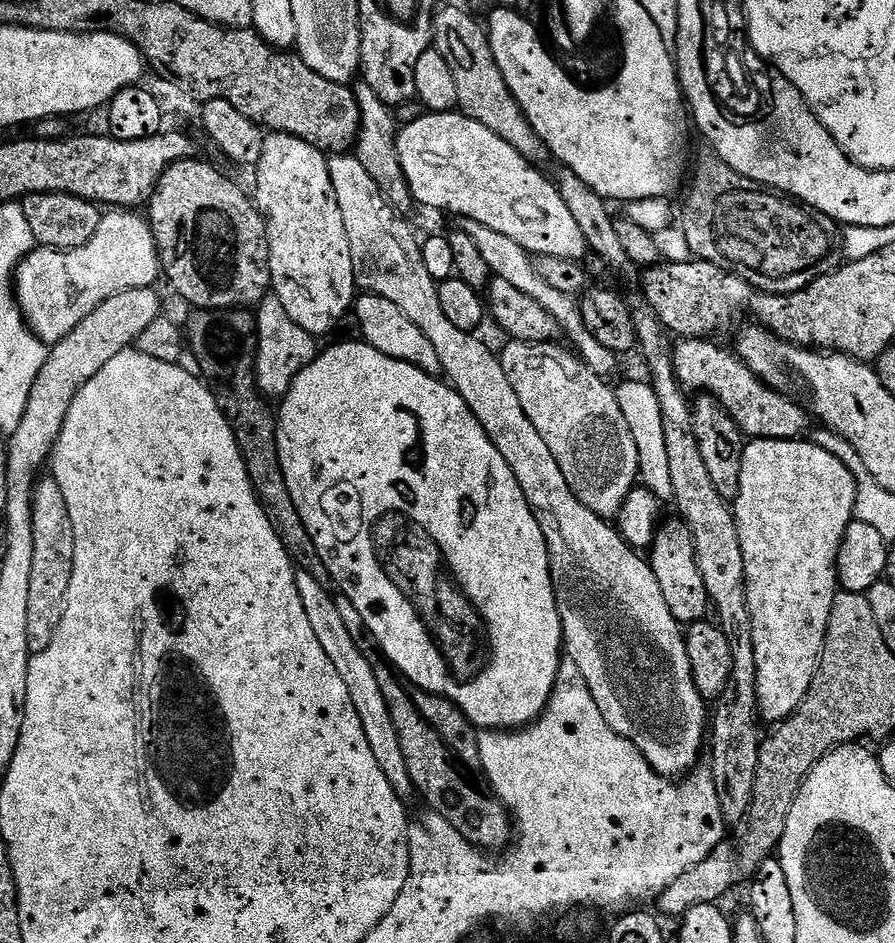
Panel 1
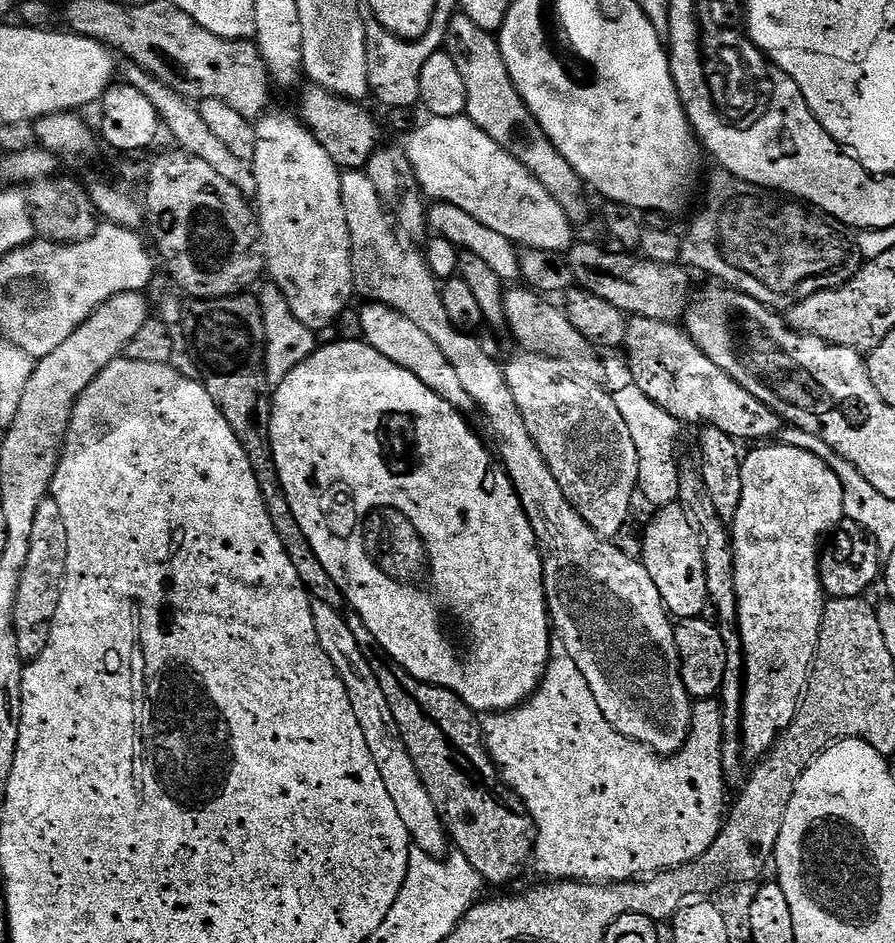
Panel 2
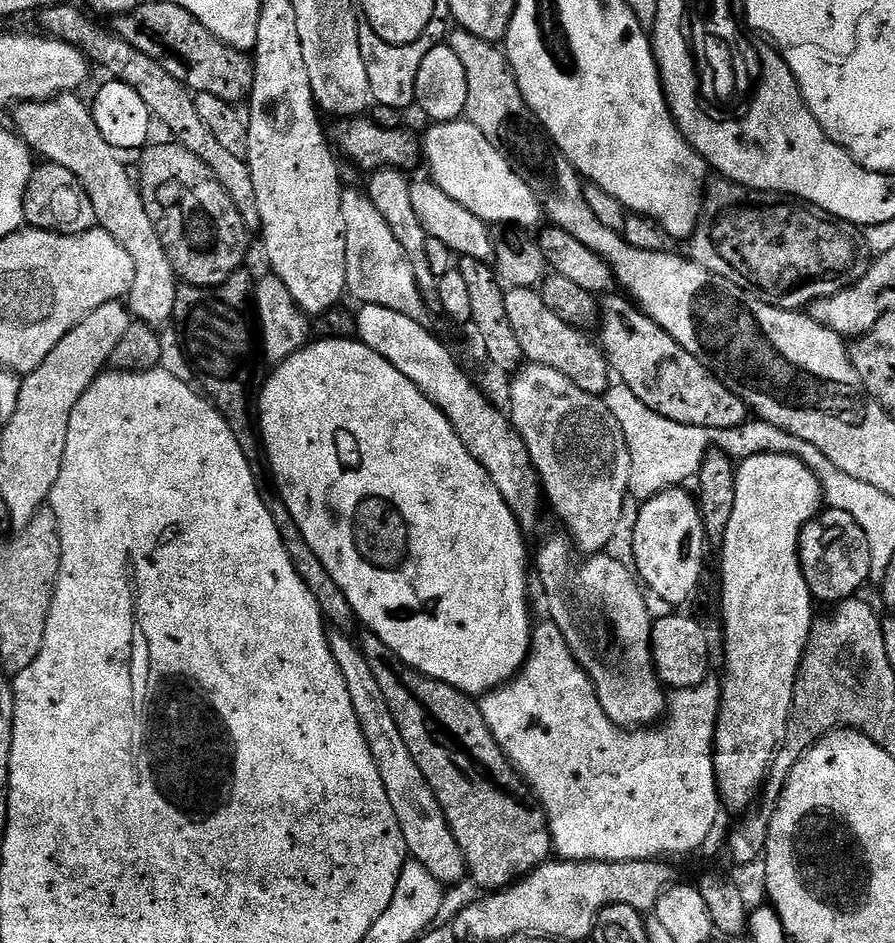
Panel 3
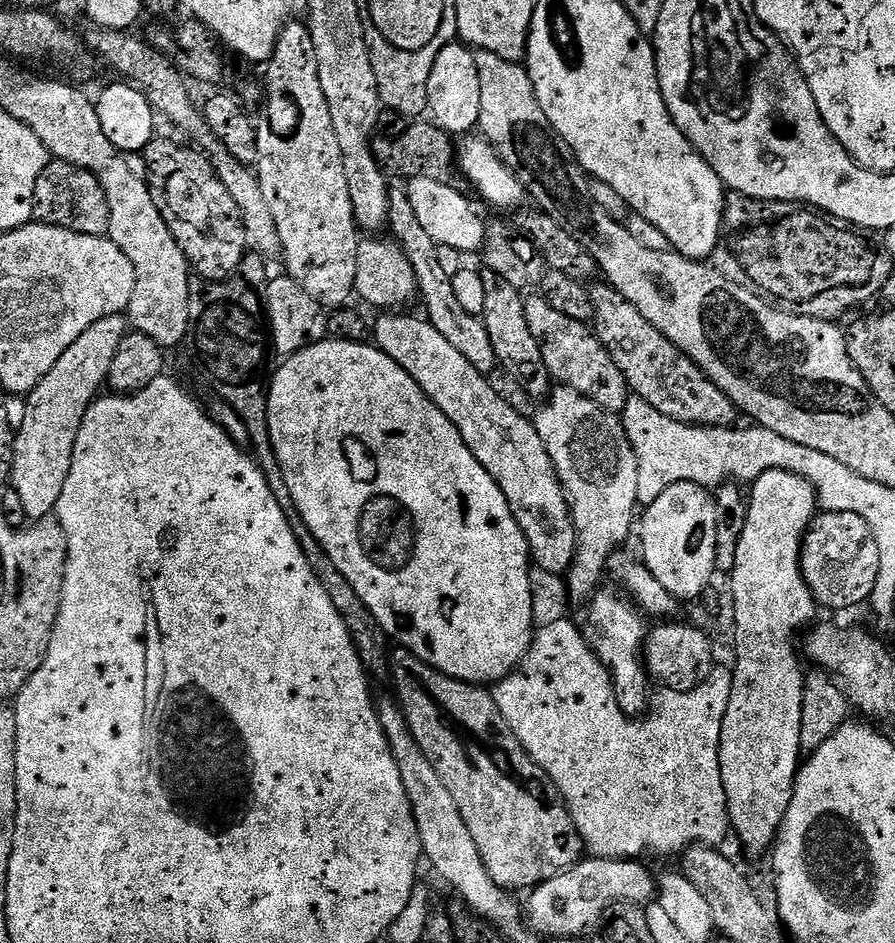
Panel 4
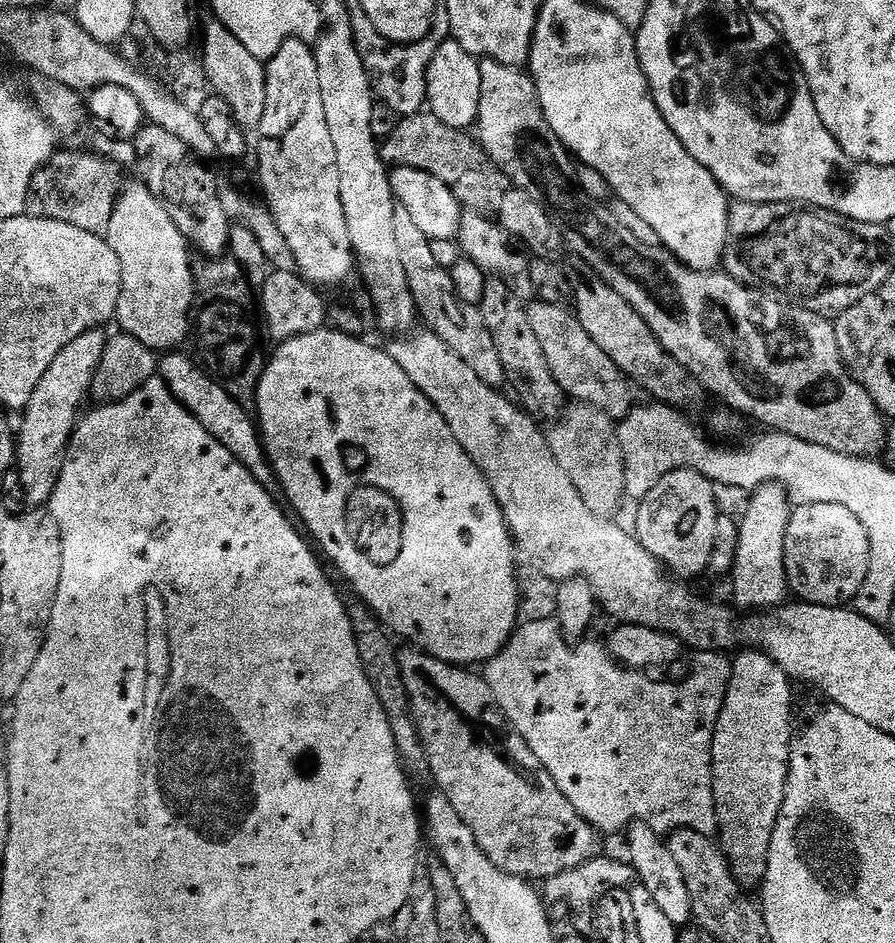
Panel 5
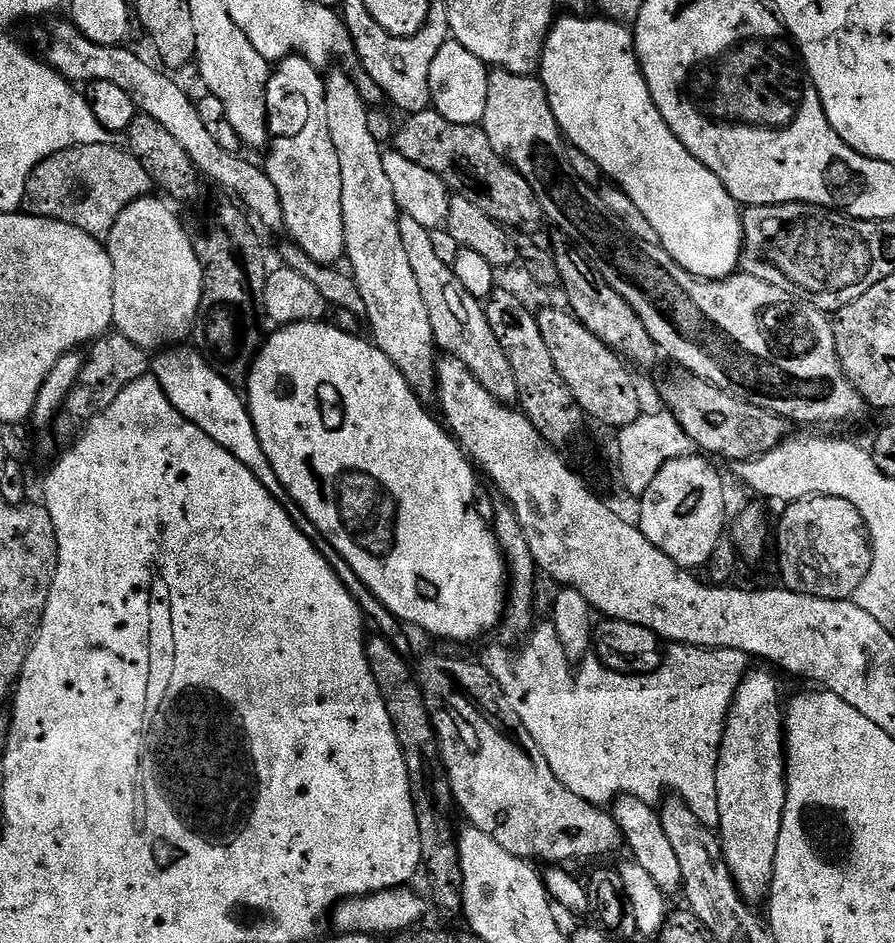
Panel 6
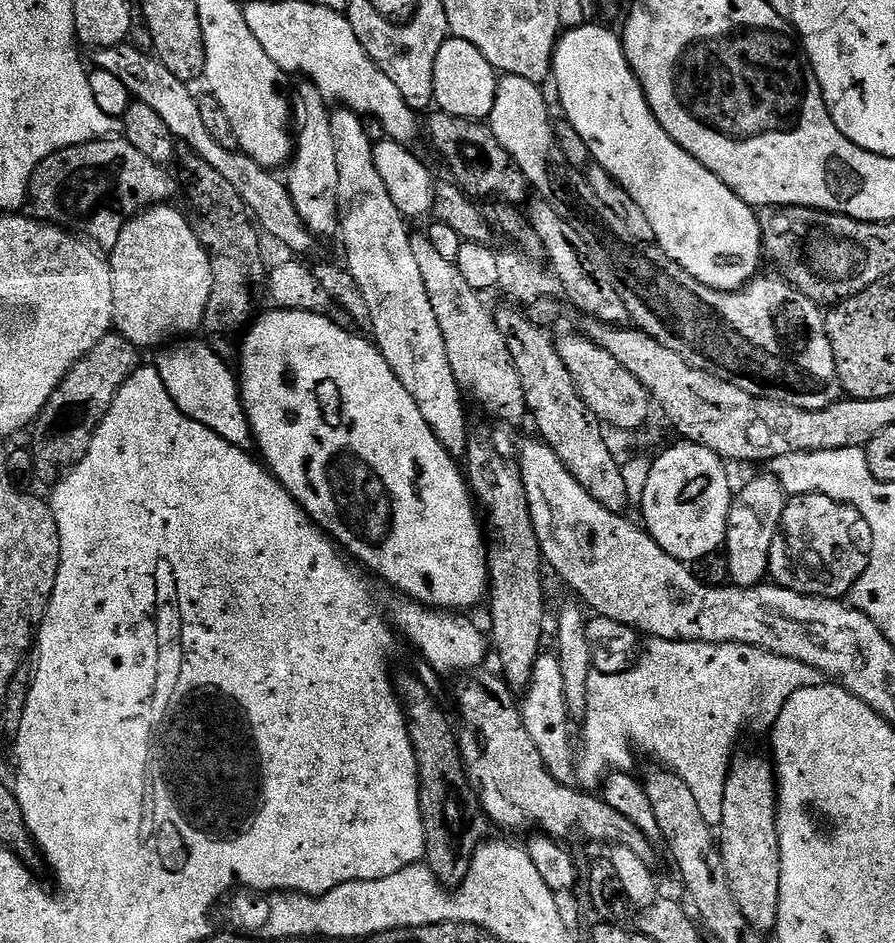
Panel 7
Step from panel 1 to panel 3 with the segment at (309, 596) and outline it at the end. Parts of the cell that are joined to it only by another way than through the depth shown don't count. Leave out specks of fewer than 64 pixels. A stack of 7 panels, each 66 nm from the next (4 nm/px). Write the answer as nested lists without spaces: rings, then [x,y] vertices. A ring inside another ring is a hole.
[[[335,631],[331,633],[330,643],[332,653],[348,682],[364,736],[367,737],[372,755],[380,766],[386,792],[394,806],[394,812],[398,814],[398,822],[404,827],[404,835],[408,837],[411,855],[419,863],[426,865],[438,880],[447,882],[451,876],[458,875],[466,868],[464,852],[448,825],[448,818],[434,790],[428,784],[428,779],[424,777],[420,763],[410,750],[396,713],[392,710],[392,704],[386,698],[382,686],[378,686],[378,678],[374,678],[374,670],[370,670],[361,645]]]

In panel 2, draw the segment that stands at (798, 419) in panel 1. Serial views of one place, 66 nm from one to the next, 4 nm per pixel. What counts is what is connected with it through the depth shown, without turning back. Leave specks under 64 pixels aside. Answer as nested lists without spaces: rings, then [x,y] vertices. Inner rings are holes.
[[[633,315],[625,326],[622,348],[628,351],[631,383],[675,420],[685,425],[717,428],[738,442],[762,442],[779,433],[782,427],[780,415],[766,406],[766,402],[754,398],[754,394],[750,394],[750,390],[743,388],[730,373],[722,370],[722,366],[706,358],[706,354],[702,354],[700,347],[690,339],[683,327],[667,320]]]

